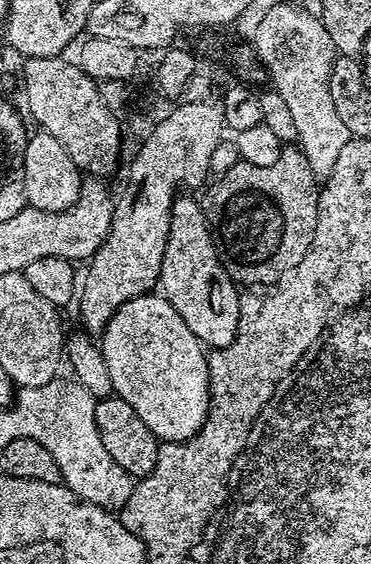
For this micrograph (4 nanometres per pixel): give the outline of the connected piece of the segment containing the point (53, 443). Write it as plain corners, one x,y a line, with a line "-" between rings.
73,379
62,380
55,380
52,385
52,390
54,389
55,395
58,396
58,406
54,409
54,425
48,426
46,434
44,434
48,451
52,454
52,459
56,459
56,467
60,467
62,481
66,488
73,491
80,499
98,505
102,509
121,510
132,495
136,484
135,478
130,477
128,471
124,471
124,467
120,467
120,463
116,463
116,459
112,459
112,455
108,455
104,442
100,439
100,431
94,418
95,402
88,396
84,386
79,385

